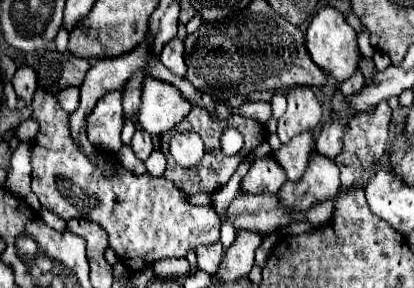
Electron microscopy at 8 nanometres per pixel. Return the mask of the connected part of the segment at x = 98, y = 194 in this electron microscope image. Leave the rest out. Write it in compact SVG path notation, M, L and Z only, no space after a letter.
M36 90L32 102L32 119L39 124L39 133L32 142L32 180L31 191L38 196L42 208L52 210L64 220L70 218L88 218L96 224L100 224L108 232L110 248L118 254L118 258L126 264L130 270L144 270L156 260L162 258L184 258L186 252L192 248L196 250L202 244L214 244L220 236L220 220L216 212L210 206L194 206L188 202L188 198L172 186L172 182L160 178L152 178L148 174L136 176L128 170L124 170L120 164L102 164L94 166L86 160L86 156L78 150L78 144L70 136L68 128L68 112L62 110L62 106L56 102L54 94L44 94L44 90Z

